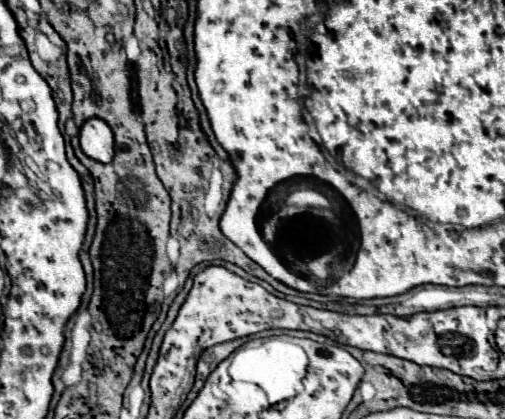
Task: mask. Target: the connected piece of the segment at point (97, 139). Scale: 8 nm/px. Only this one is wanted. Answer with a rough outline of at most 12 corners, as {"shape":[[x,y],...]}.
{"shape":[[102,118],[80,128],[84,154],[98,162],[114,158],[114,134]]}

